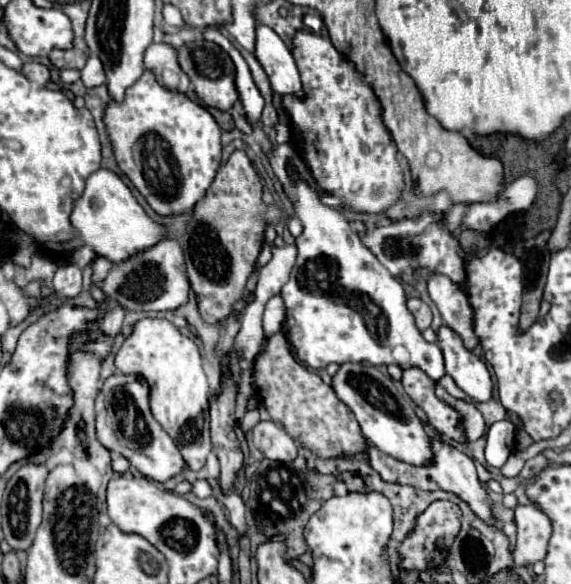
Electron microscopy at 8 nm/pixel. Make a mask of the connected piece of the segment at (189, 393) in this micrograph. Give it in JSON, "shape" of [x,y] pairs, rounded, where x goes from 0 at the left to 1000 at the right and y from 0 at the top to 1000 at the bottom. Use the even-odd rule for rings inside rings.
{"shape":[[[254,545],[243,548],[229,568],[229,575],[215,586],[201,610],[201,627],[208,637],[219,640],[243,640],[257,651],[264,664],[264,705],[271,719],[285,729],[285,736],[303,750],[310,760],[317,781],[331,795],[335,805],[352,805],[359,798],[359,788],[370,774],[370,750],[366,750],[366,658],[363,644],[356,637],[356,616],[349,606],[349,596],[342,592],[338,582],[320,575],[299,551],[292,548],[275,548],[275,545]]]}

